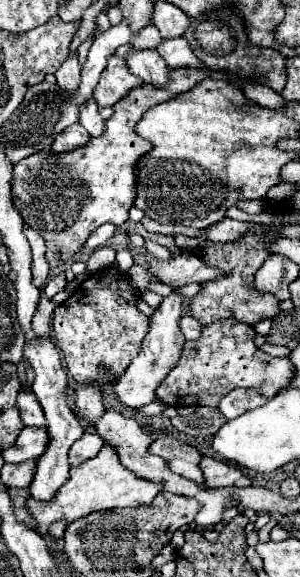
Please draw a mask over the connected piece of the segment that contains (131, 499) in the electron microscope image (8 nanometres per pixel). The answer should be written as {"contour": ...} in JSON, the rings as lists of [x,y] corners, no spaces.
{"contour":[[[104,446],[96,458],[84,462],[78,468],[70,468],[70,480],[58,490],[56,498],[50,502],[38,502],[34,498],[28,500],[28,510],[36,518],[38,526],[36,532],[48,538],[48,526],[60,518],[66,518],[68,522],[74,522],[90,512],[96,510],[110,510],[110,508],[138,508],[142,504],[150,504],[158,494],[162,492],[162,484],[146,482],[144,478],[138,478],[132,470],[126,470],[118,462],[118,454],[114,448]]]}

